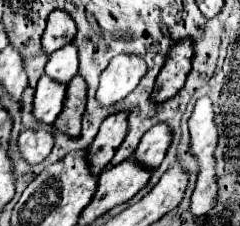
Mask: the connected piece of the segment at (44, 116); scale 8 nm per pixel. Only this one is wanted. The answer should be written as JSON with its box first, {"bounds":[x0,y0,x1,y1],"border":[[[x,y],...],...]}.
{"bounds":[32,75,66,125],"border":[[[42,75],[34,93],[34,103],[32,103],[34,119],[44,125],[52,125],[58,113],[62,111],[64,93],[66,93],[66,85],[60,85],[50,77]]]}

